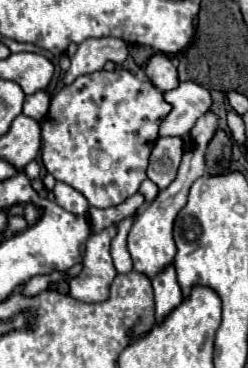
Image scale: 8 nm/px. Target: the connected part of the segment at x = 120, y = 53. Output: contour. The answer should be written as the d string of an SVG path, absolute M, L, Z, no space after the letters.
M101 37L101 39L87 39L79 43L75 55L71 57L71 67L67 69L63 83L71 85L79 75L101 71L107 61L115 61L121 65L129 55L127 43L123 39Z

